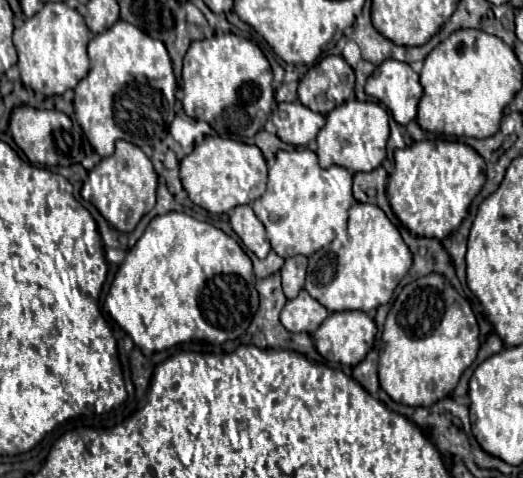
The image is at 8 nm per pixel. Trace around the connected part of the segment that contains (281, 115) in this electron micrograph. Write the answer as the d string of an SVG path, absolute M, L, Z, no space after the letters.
M299 102L277 104L271 120L277 128L277 136L293 146L307 146L325 124L325 116L311 112Z

